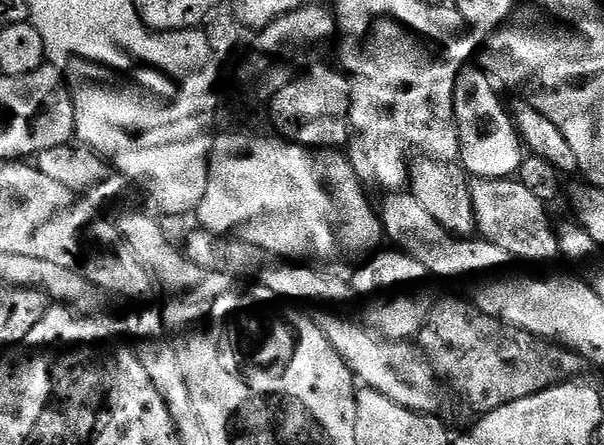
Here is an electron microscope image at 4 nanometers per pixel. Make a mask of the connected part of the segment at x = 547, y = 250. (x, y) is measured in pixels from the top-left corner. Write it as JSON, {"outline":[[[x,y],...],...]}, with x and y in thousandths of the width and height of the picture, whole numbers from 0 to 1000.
{"outline":[[[844,400],[841,404],[793,404],[781,407],[780,449],[786,454],[786,485],[790,490],[790,515],[795,528],[811,539],[820,553],[839,562],[839,571],[853,571],[858,582],[877,589],[909,589],[921,575],[927,578],[932,566],[932,548],[925,537],[925,521],[916,515],[916,494],[909,488],[911,470],[873,418],[866,418],[861,402]]]}

